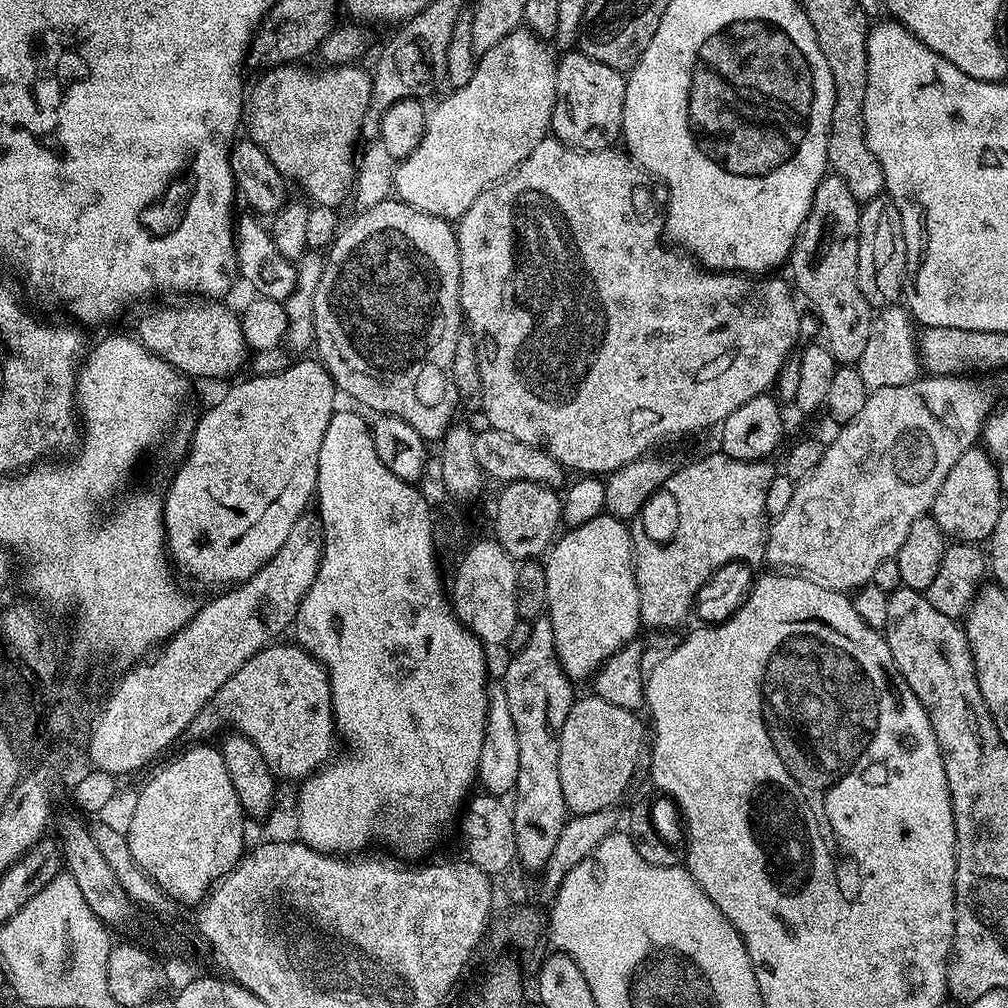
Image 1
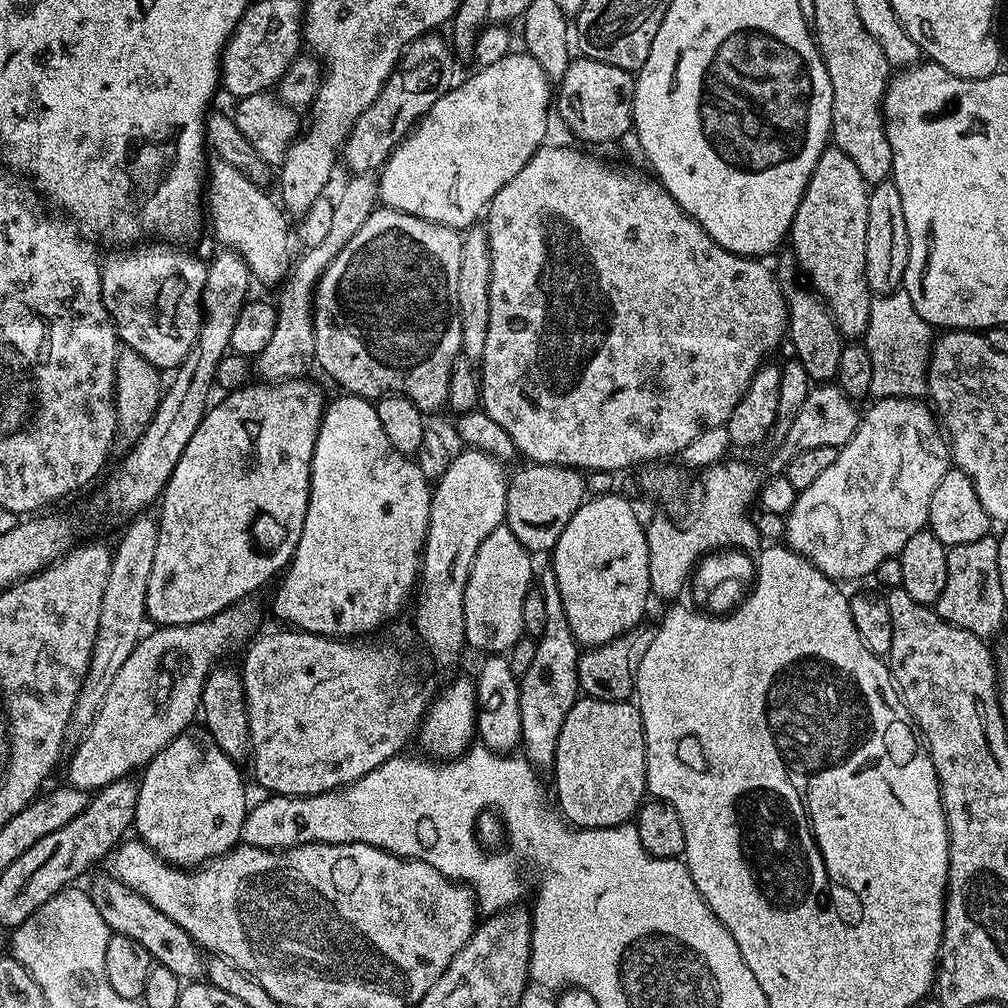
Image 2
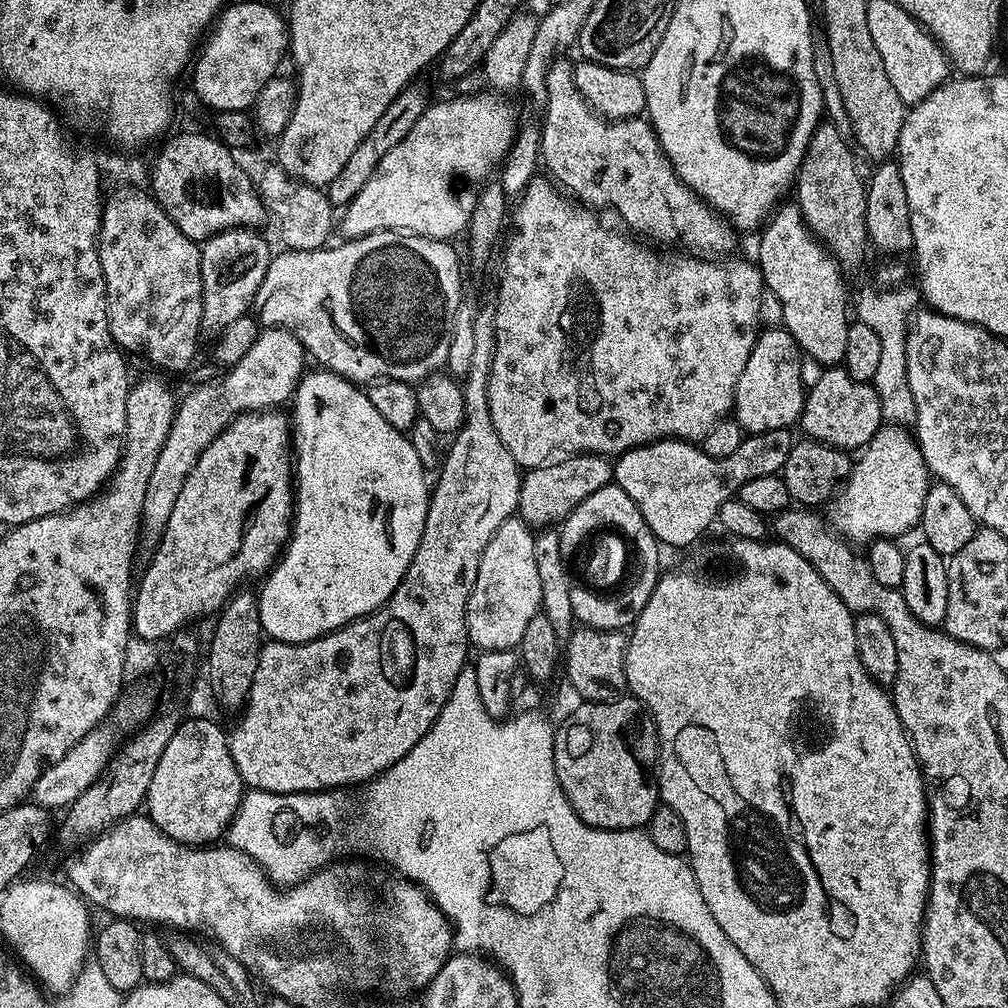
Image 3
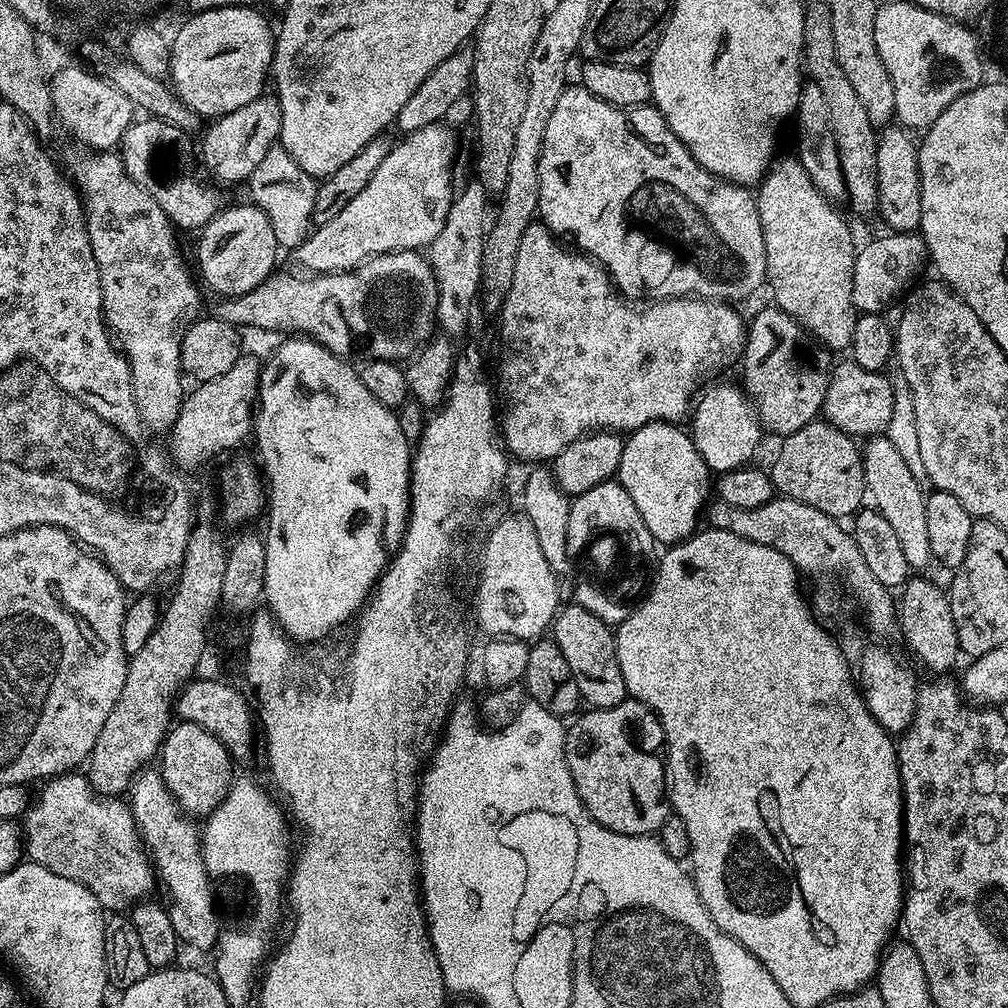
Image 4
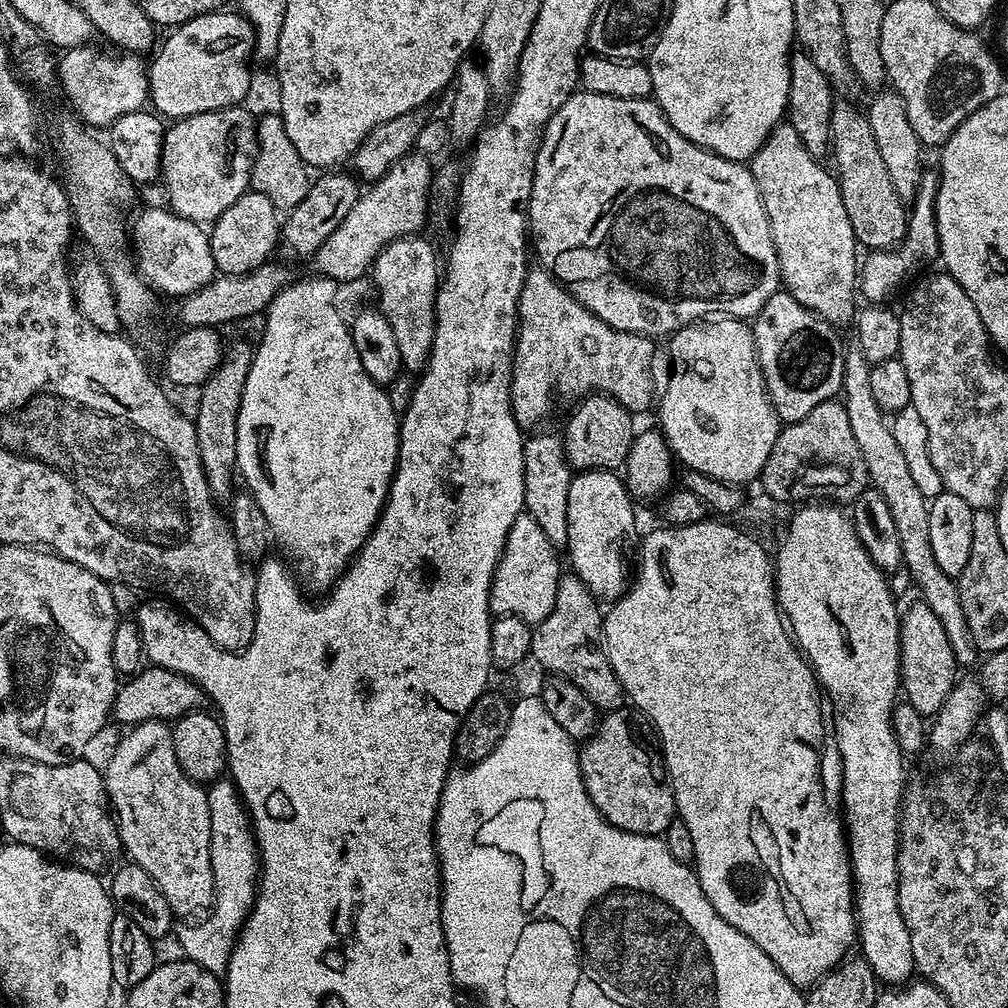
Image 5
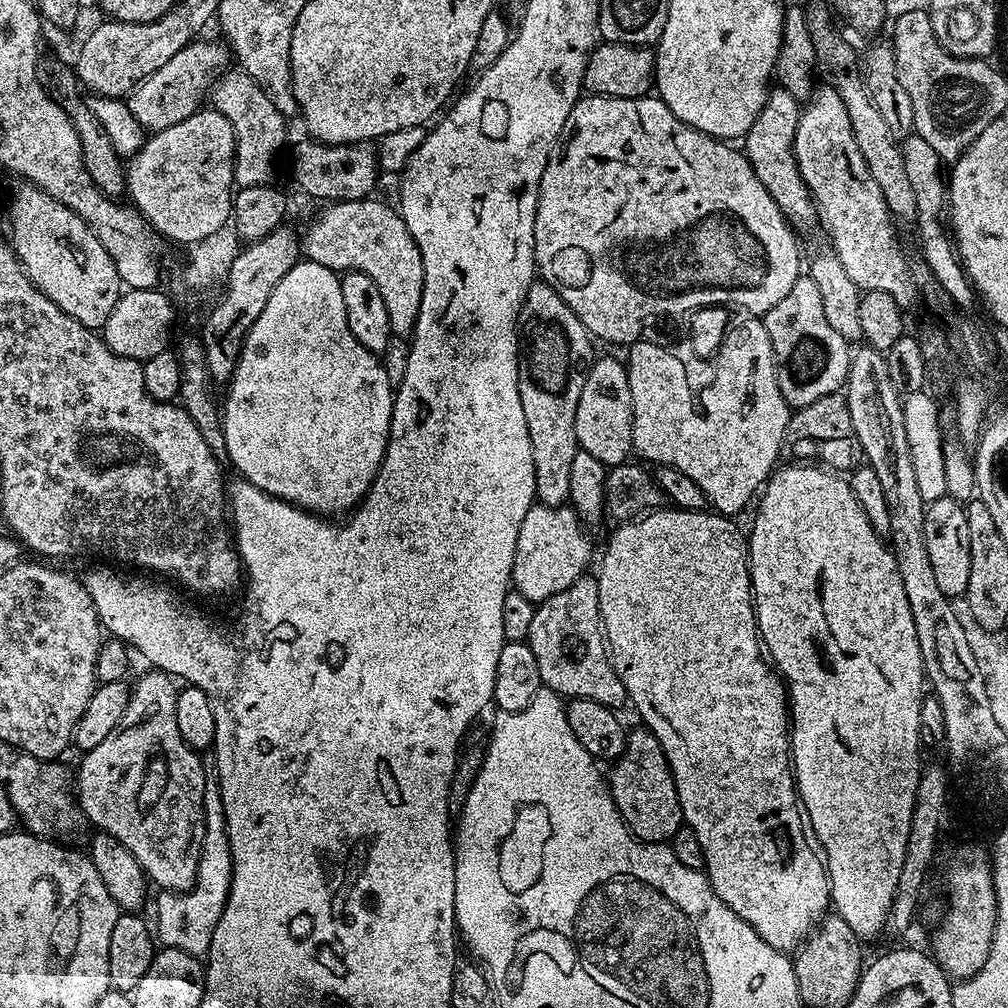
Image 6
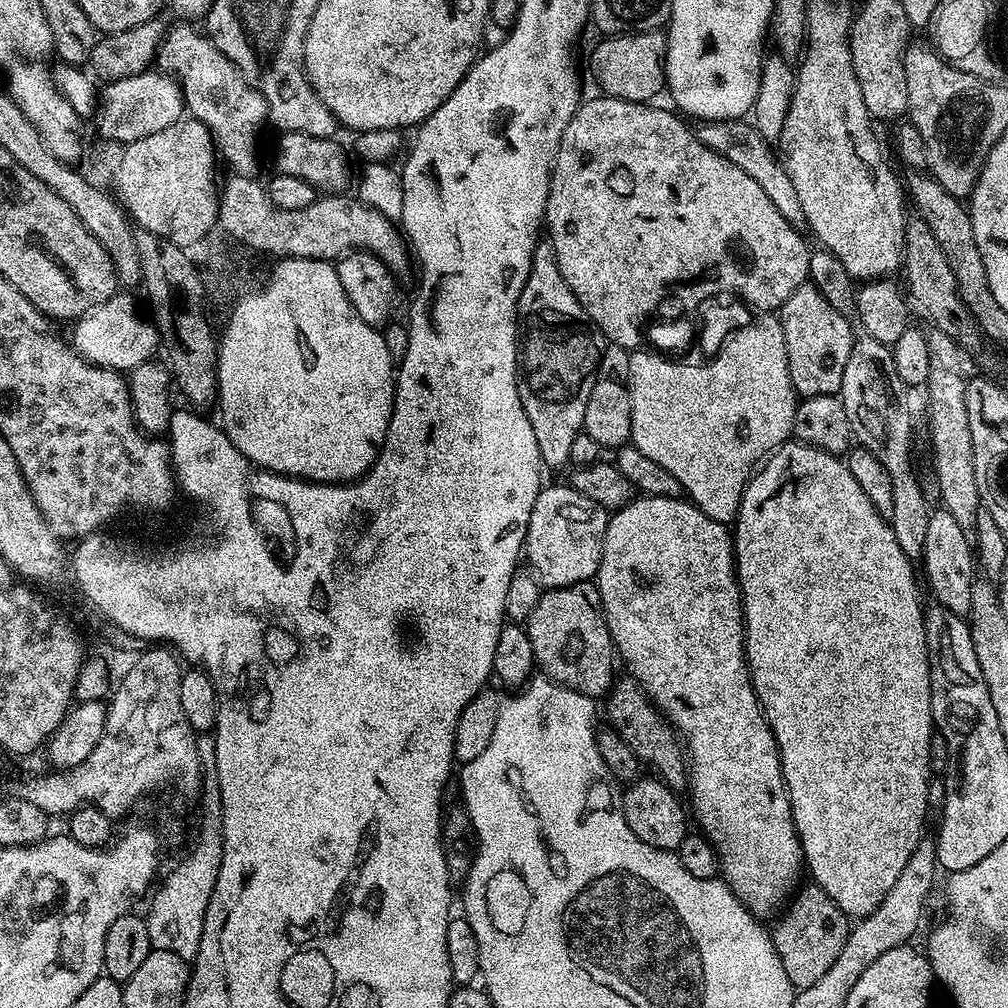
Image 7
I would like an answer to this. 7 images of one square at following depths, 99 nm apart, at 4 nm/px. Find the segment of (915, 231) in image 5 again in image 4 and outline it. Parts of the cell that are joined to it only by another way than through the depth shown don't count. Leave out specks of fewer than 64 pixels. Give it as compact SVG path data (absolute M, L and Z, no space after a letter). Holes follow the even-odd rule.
M887 233L870 241L857 251L854 266L852 297L859 313L879 315L892 305L896 298L905 292L920 278L924 266L928 264L928 248L919 233Z

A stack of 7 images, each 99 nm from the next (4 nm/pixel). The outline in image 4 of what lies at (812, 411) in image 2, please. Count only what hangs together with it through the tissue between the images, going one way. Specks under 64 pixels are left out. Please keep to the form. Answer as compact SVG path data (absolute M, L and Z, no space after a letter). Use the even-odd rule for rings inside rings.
M844 358L844 361L837 368L835 365L831 369L828 377L828 389L826 390L826 398L824 399L824 407L822 409L823 419L853 438L861 438L860 436L871 438L884 434L887 427L890 426L890 416L894 412L895 402L893 381L886 377L887 375L884 372L862 370L862 366L852 363L851 359Z

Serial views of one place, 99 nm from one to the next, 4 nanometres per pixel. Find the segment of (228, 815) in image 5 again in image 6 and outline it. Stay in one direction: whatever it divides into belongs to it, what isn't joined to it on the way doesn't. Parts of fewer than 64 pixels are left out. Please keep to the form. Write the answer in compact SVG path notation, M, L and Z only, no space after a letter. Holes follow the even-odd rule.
M205 771L204 777L204 841L196 882L183 894L170 891L160 894L156 900L156 924L154 920L154 932L163 947L177 948L197 958L207 957L212 931L218 918L222 918L232 881L232 855L228 849L228 826L224 821L220 783L216 781L215 771Z

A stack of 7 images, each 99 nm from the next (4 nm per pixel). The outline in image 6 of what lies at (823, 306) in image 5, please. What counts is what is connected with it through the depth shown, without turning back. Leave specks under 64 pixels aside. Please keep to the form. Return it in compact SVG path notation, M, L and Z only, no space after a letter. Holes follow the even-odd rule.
M773 87L742 144L758 182L766 186L770 198L774 198L780 208L780 213L792 222L817 219L816 203L813 202L810 190L798 170L796 151L793 149L801 111L801 101L794 94L790 94L790 90Z

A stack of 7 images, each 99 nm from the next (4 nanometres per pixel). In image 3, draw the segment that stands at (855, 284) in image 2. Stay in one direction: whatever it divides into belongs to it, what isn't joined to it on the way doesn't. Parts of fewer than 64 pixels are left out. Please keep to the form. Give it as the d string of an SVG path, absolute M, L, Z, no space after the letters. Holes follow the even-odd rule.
M827 122L817 124L806 146L800 173L796 175L794 202L799 205L809 230L818 237L841 269L851 274L855 268L863 266L864 251L870 248L866 226L868 189L865 177L860 177L856 169L856 160L852 157L853 145L846 136L845 140L834 125Z

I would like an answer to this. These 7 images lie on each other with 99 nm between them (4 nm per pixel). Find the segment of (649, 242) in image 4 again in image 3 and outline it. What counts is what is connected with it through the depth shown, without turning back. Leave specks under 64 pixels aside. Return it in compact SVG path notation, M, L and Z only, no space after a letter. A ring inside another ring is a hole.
M566 58L555 59L545 74L546 100L542 107L544 122L542 121L540 129L540 154L543 167L548 167L547 175L565 193L571 194L587 207L593 210L613 208L624 219L623 227L633 228L628 229L633 233L641 232L645 241L677 244L680 247L677 249L683 250L687 255L706 260L731 257L735 253L732 251L736 248L737 229L682 180L647 119L610 120L593 112L576 85L573 61L564 59Z

